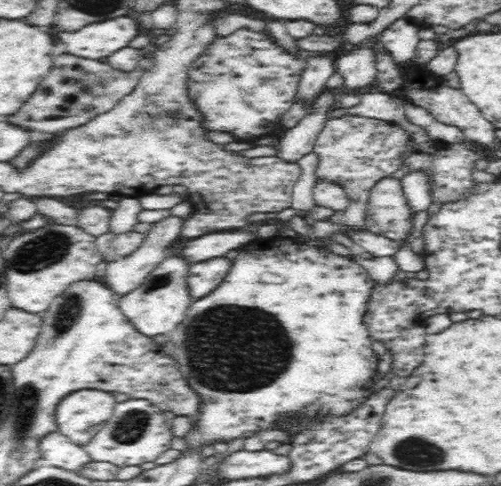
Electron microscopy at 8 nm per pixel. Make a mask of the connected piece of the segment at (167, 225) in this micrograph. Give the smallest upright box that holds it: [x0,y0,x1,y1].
[102,216,185,295]

